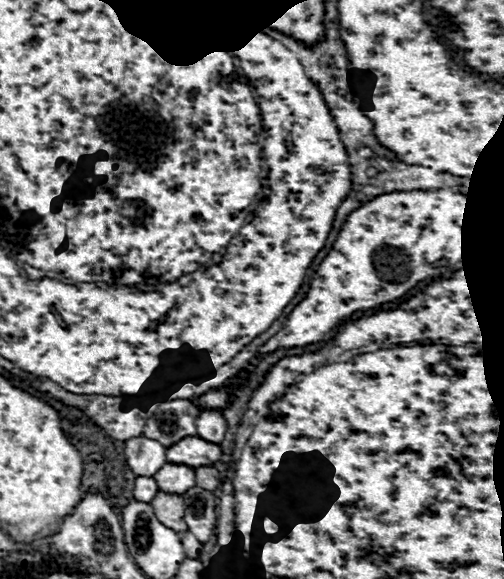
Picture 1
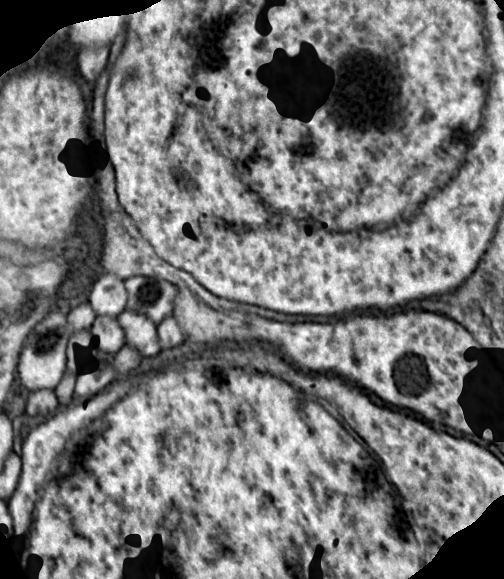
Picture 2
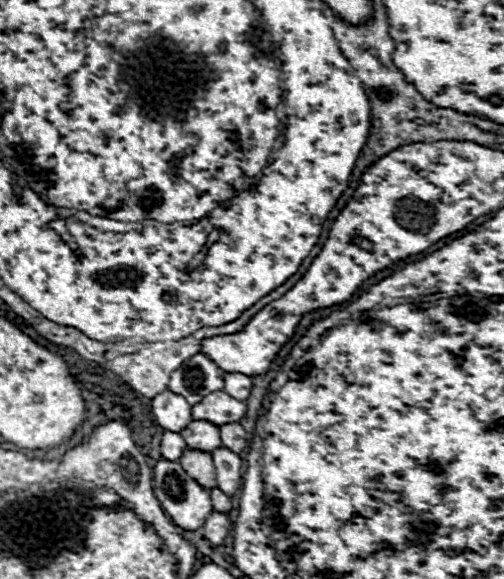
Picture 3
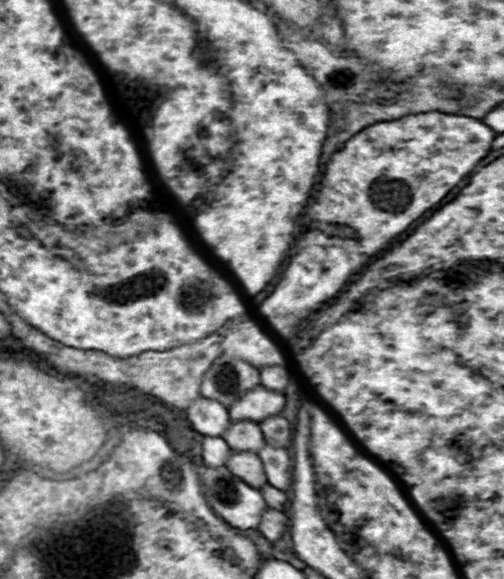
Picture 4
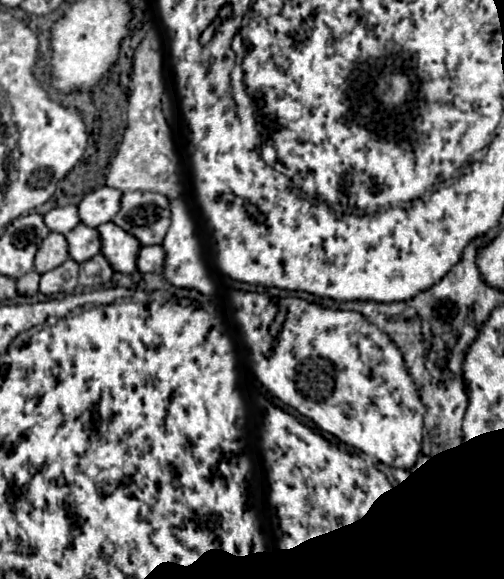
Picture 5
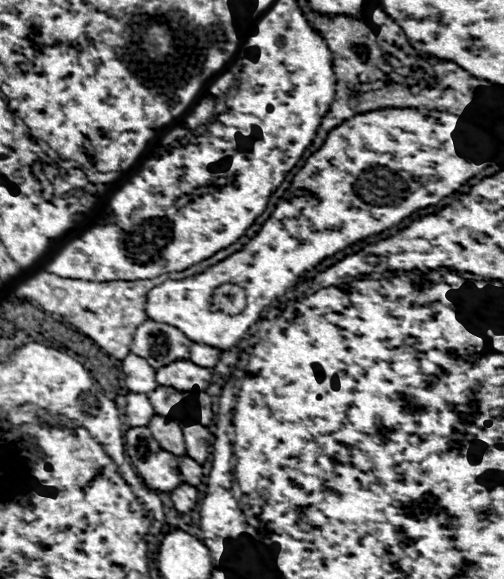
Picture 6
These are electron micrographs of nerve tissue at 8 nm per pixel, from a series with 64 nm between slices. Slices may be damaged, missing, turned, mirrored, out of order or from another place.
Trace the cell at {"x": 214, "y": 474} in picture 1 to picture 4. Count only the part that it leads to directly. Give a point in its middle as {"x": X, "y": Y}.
{"x": 277, "y": 431}

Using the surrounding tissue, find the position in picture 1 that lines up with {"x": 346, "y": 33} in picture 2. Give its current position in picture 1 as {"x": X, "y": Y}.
{"x": 78, "y": 110}

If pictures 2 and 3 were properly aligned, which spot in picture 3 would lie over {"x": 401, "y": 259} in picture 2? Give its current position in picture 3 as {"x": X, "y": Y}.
{"x": 318, "y": 153}

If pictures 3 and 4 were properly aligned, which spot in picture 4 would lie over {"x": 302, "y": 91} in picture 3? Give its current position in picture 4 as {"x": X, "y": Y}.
{"x": 257, "y": 93}

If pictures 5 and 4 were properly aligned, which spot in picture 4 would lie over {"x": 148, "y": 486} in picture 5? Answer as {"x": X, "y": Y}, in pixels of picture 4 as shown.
{"x": 474, "y": 434}

